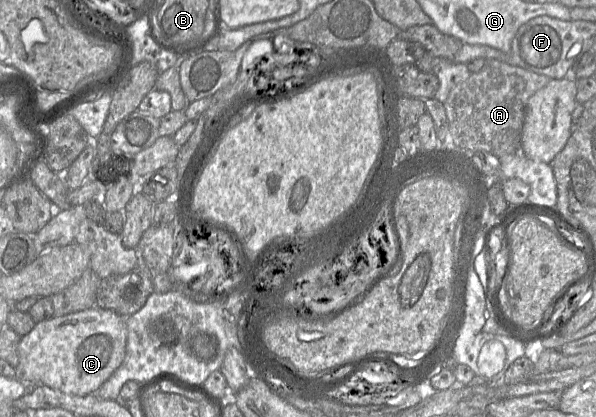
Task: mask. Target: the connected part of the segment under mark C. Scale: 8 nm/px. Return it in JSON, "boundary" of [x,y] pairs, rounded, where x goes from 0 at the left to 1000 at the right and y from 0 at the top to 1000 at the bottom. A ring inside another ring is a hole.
{"boundary":[[[156,736],[148,743],[114,753],[65,772],[52,796],[35,811],[30,827],[32,873],[27,906],[79,926],[106,942],[143,950],[159,942],[205,873],[211,851],[211,763],[188,743]]]}

